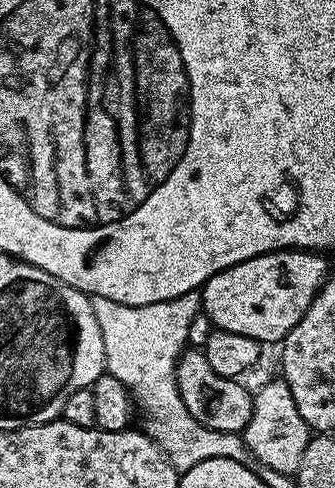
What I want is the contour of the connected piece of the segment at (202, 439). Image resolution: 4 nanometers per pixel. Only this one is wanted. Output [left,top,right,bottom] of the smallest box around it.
[91,292,254,471]

